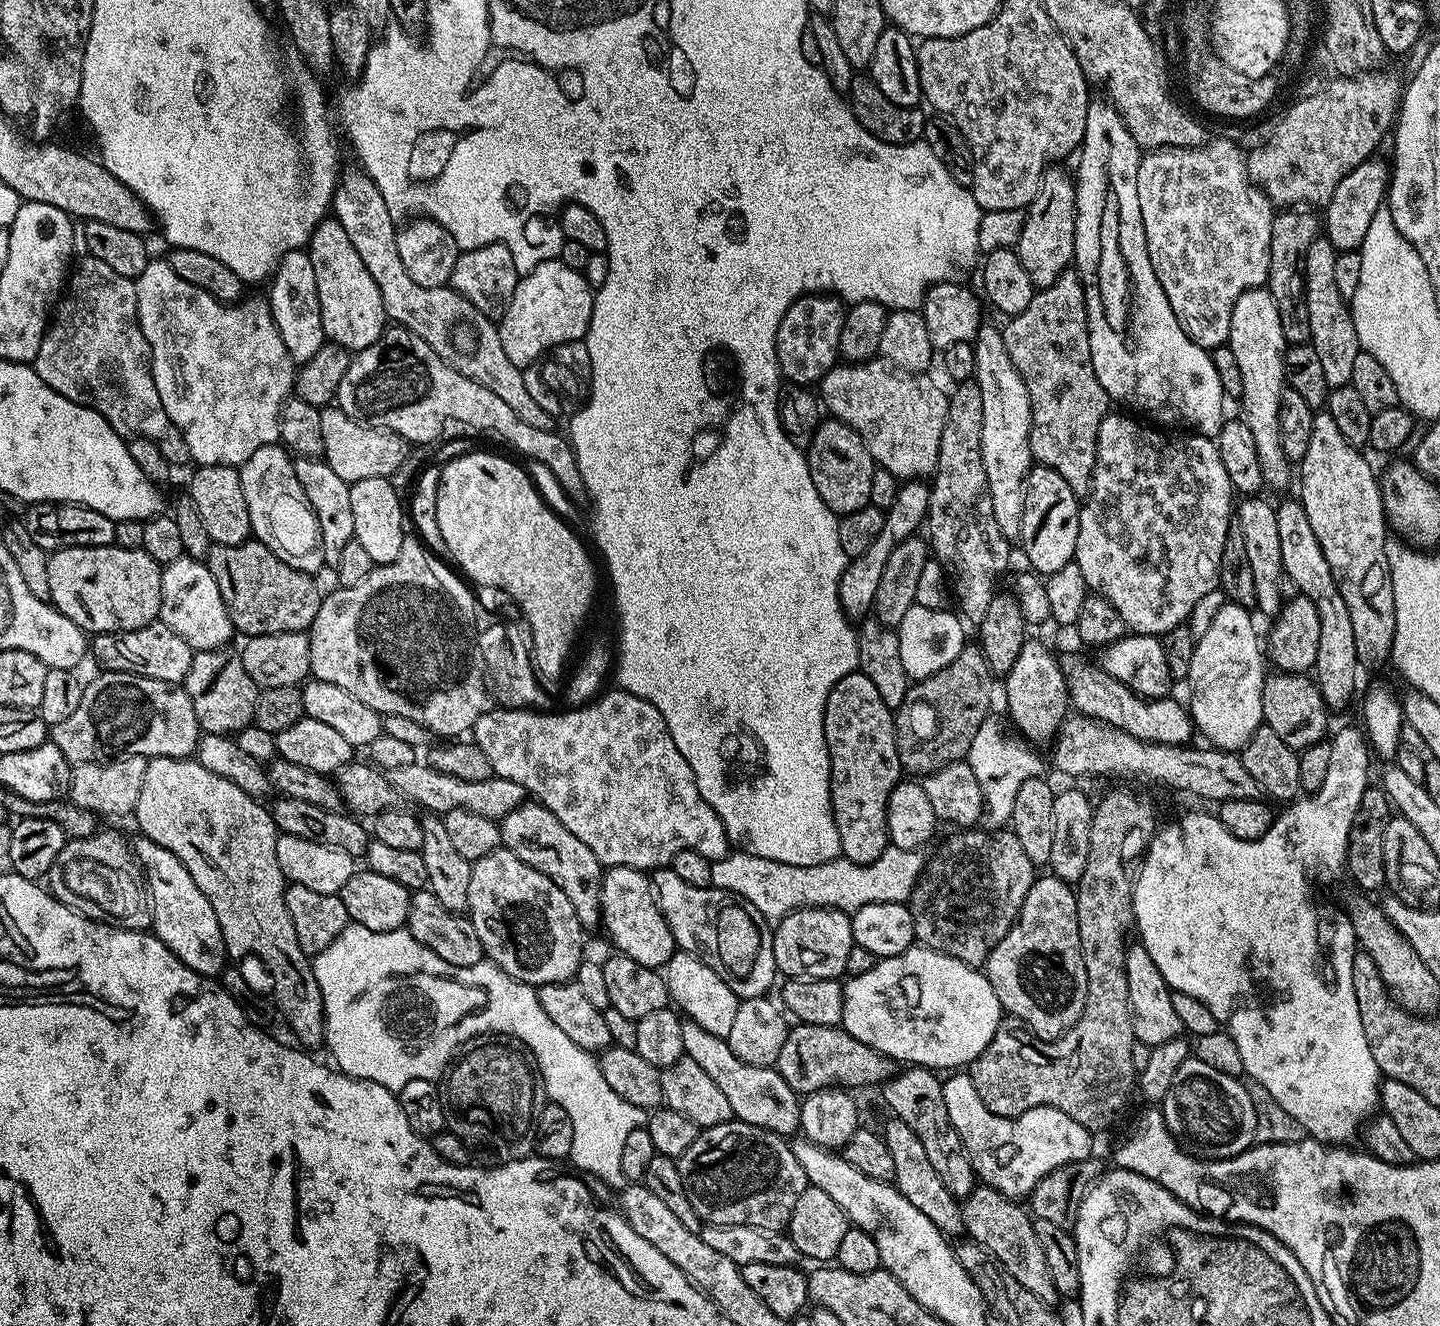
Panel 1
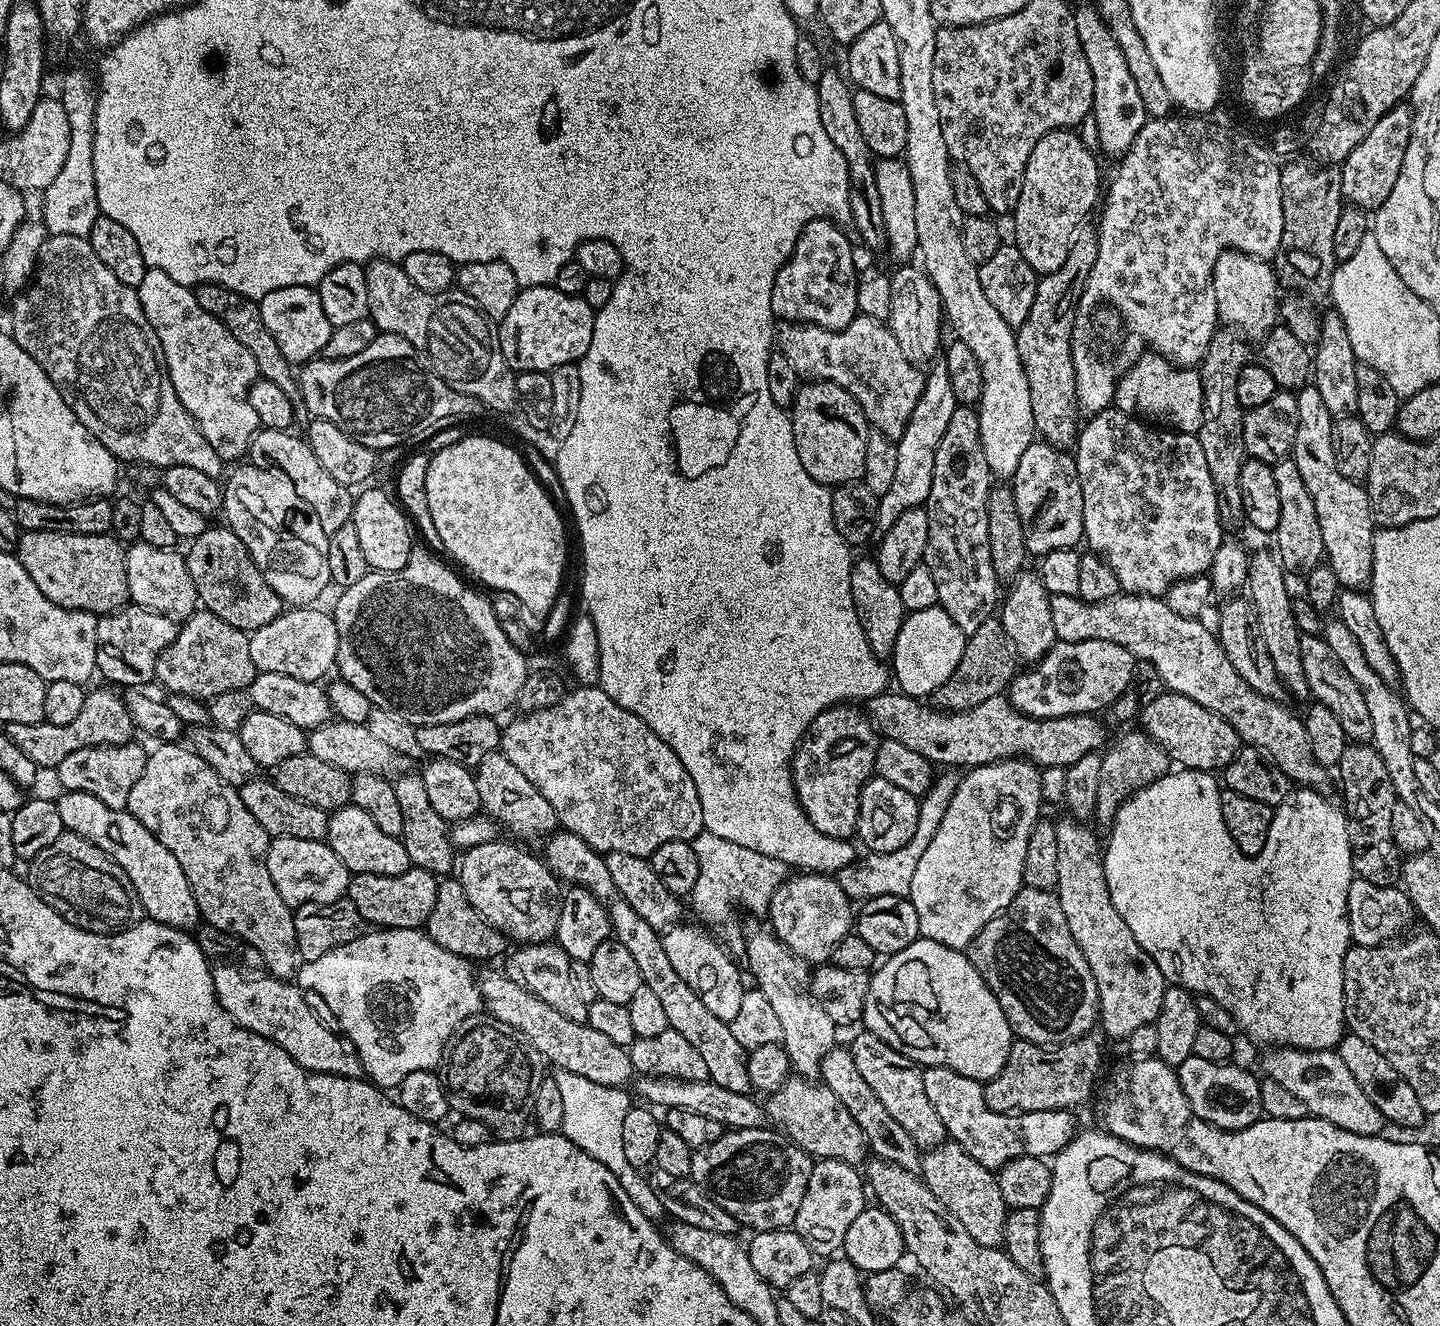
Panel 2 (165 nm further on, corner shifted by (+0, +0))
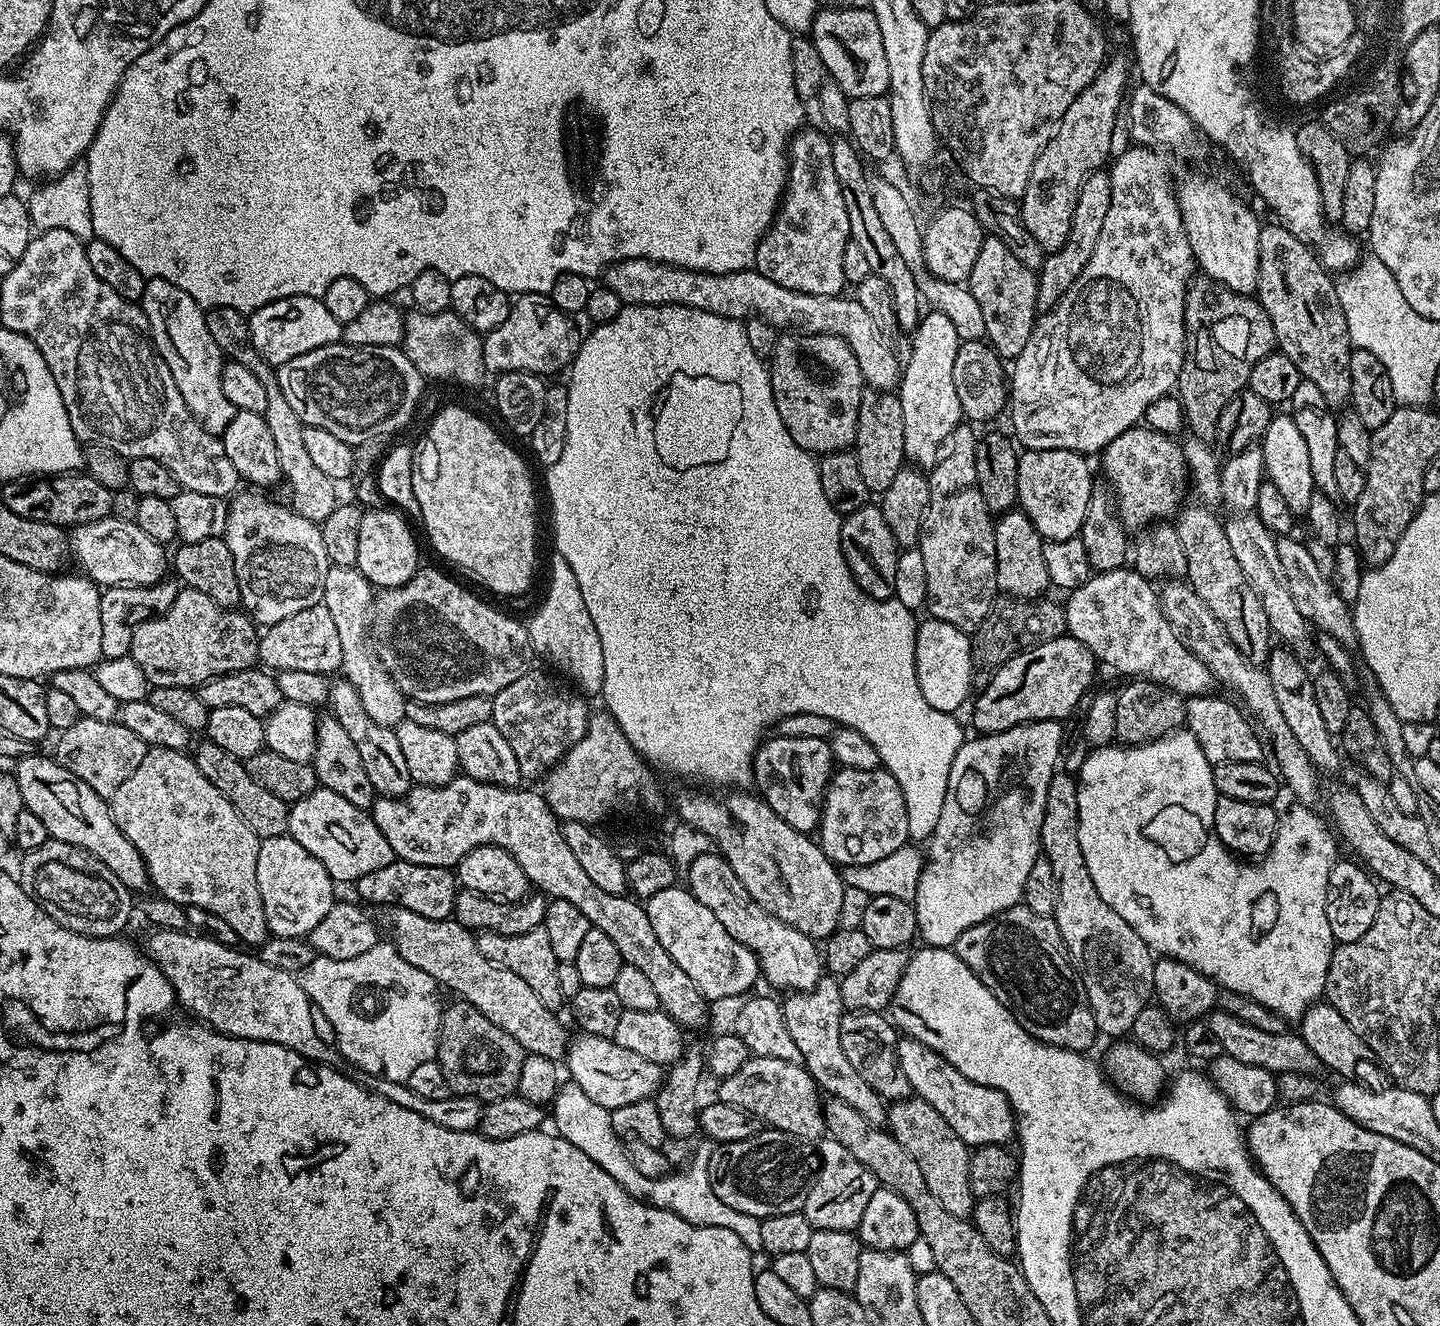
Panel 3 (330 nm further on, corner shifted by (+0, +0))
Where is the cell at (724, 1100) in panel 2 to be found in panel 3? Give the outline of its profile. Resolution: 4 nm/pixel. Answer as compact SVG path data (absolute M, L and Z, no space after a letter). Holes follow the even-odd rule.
M580 1034L569 1043L566 1053L568 1072L571 1083L582 1086L598 1106L609 1110L618 1106L630 1106L630 1102L638 1102L655 1097L662 1083L661 1065L650 1062L650 1058L642 1058L634 1054L634 1050L626 1050L626 1046L618 1046L616 1041L606 1036Z

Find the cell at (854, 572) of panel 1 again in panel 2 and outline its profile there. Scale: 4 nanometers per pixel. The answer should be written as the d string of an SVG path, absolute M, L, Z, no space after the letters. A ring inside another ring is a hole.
M942 362L933 363L924 377L924 389L914 406L914 414L910 414L906 430L896 441L898 463L890 490L886 490L886 494L879 497L877 533L883 534L890 530L895 519L906 510L927 505L930 482L934 482L934 454L938 450L938 442L942 442L942 434L946 434L950 414L954 414L956 407L958 405L954 398L954 390L950 390L950 374L946 374L946 366Z

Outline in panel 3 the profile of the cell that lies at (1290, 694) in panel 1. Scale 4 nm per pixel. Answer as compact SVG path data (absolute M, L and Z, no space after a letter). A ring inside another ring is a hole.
M1196 506L1183 507L1177 515L1175 539L1181 545L1188 563L1186 580L1198 598L1206 602L1210 614L1222 622L1230 642L1251 664L1263 665L1270 651L1270 629L1266 622L1266 610L1262 610L1262 602L1250 590L1242 568L1234 559L1234 550L1230 550L1230 542L1226 542L1226 534L1221 517Z

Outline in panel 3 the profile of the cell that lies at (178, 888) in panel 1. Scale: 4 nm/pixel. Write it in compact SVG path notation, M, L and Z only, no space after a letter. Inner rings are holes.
M29 754L15 761L14 775L22 789L24 807L42 818L49 837L78 846L98 858L124 883L128 889L148 888L150 881L144 859L138 854L126 834L118 830L111 807L105 797L99 796L86 782L66 770L51 755Z

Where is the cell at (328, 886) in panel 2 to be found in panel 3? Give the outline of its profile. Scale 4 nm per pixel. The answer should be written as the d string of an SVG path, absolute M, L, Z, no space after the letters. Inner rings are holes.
M287 834L269 840L261 839L258 850L258 894L262 894L262 906L266 910L269 933L276 938L304 938L332 909L334 897L332 875L310 854L310 850L298 846Z

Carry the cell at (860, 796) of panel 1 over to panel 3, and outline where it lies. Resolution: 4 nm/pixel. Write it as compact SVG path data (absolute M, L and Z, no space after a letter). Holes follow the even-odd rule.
M783 734L765 739L756 750L756 759L752 762L754 784L759 795L768 803L770 810L782 818L794 830L815 833L820 827L820 811L824 808L824 793L828 791L828 782L832 779L834 761L832 759L832 745L828 740L818 738L786 738Z

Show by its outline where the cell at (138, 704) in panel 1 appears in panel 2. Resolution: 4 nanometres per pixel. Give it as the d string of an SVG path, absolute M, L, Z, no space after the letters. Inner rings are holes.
M108 686L104 688L91 689L88 692L86 702L82 702L82 710L78 715L66 722L66 726L54 726L47 722L39 724L23 724L14 722L7 725L6 735L30 762L34 762L37 769L54 770L62 762L62 758L67 758L69 754L74 754L74 750L86 750L90 746L106 746L107 744L127 744L133 739L134 725L132 715L127 703L115 696L113 689Z

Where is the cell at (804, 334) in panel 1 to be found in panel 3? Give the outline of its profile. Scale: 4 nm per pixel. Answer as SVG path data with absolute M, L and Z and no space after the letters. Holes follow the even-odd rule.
M807 128L797 131L789 143L788 178L784 185L784 198L780 202L772 227L760 240L754 254L754 268L770 278L770 282L786 286L786 290L815 296L839 296L846 288L842 254L846 254L846 246L852 238L850 218L846 214L846 202L842 202L842 186L838 186L838 173L834 171L832 140L824 137L816 128Z

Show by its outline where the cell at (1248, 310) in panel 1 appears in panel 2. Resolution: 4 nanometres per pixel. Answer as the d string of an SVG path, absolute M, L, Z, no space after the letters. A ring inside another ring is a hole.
M1224 252L1212 271L1212 289L1219 323L1237 328L1242 335L1249 336L1252 340L1263 341L1278 324L1276 288L1278 289L1276 273L1269 261L1259 260L1257 256L1248 256L1245 252Z

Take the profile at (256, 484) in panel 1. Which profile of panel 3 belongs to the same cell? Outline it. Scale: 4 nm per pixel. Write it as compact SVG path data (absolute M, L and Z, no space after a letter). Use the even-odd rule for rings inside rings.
M237 491L231 497L228 505L228 517L226 518L226 530L222 539L227 542L230 554L234 558L234 574L238 578L238 590L240 591L240 604L243 611L251 616L257 625L267 626L274 622L282 622L282 618L290 618L290 614L298 614L298 610L306 610L310 606L321 603L324 599L324 583L326 582L326 574L330 567L328 555L326 554L326 546L322 546L322 534L320 533L320 525L317 521L302 518L297 512L293 512L291 507L275 504L272 500L267 500L267 495L257 494L255 491L243 492Z

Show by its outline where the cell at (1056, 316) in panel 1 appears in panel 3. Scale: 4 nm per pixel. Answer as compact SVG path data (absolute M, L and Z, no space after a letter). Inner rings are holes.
M1097 170L1084 179L1084 184L1080 187L1080 197L1074 206L1070 234L1057 252L1045 255L1044 267L1038 272L1036 307L1041 313L1051 312L1056 303L1066 294L1066 290L1070 290L1078 274L1086 270L1086 262L1090 262L1090 254L1094 254L1094 246L1098 246L1098 238L1102 234L1102 222L1106 222L1106 210L1110 210L1111 185L1111 175L1104 170Z

